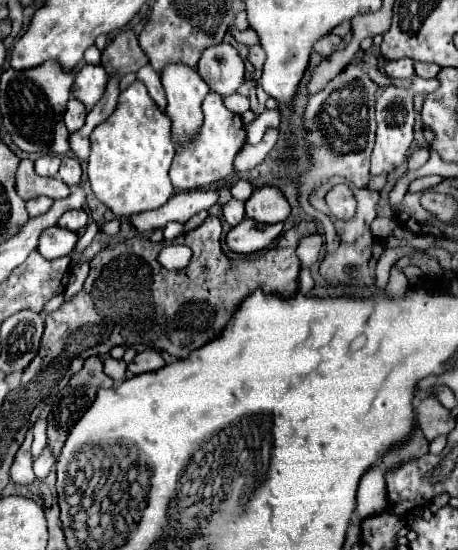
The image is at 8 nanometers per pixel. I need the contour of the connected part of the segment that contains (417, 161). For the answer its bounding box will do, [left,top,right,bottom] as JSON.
[408,148,429,171]

